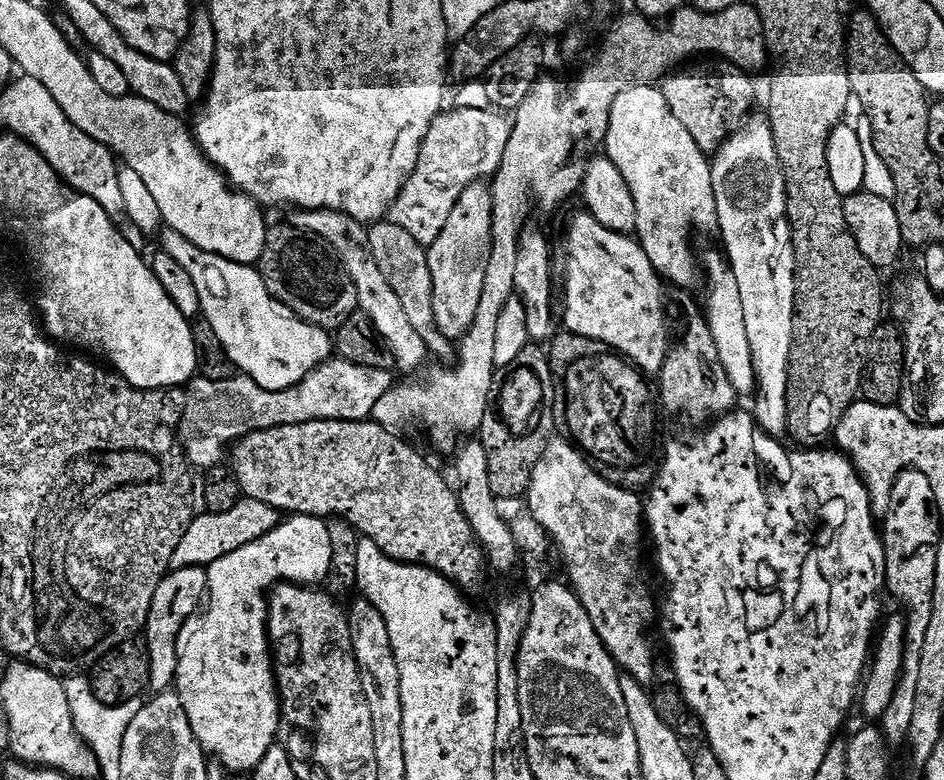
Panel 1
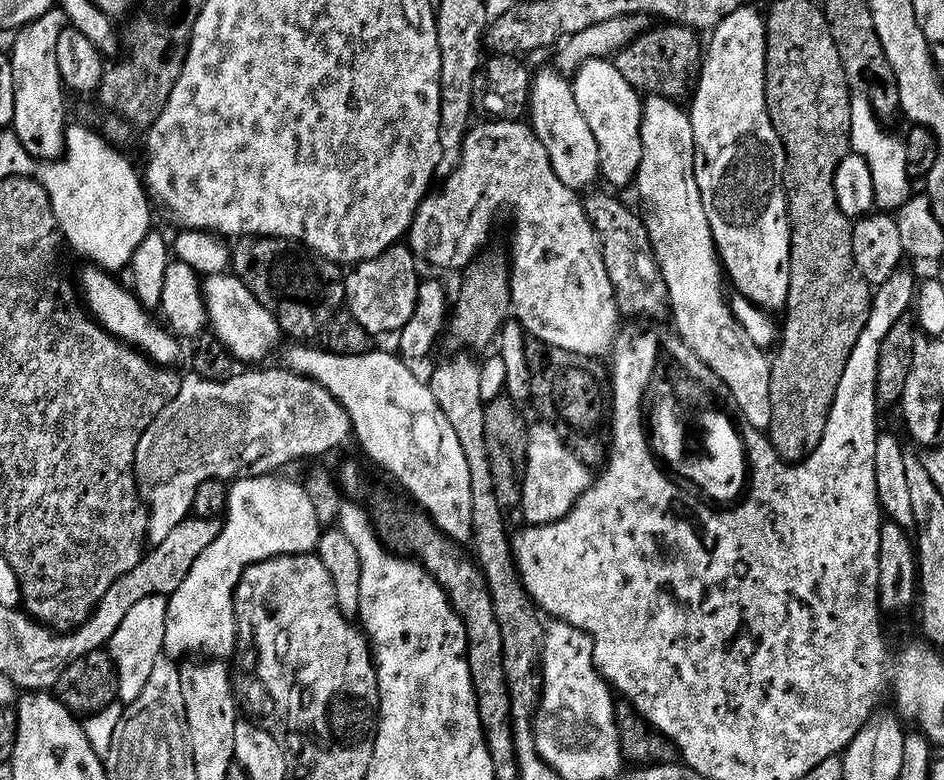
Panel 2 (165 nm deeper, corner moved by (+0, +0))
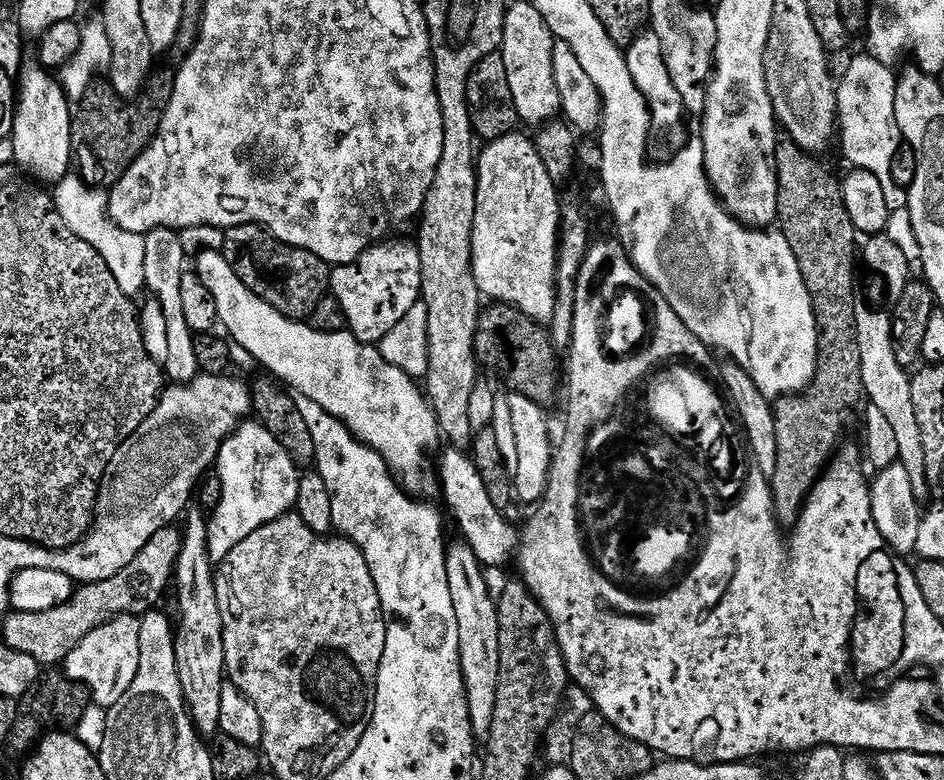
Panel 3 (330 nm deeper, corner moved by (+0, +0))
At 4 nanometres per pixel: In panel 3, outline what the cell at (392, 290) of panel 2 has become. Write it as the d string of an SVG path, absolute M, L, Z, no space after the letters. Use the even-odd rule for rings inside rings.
M384 242L379 246L373 247L369 249L367 252L364 252L363 255L357 260L356 264L346 267L345 265L335 265L330 274L330 290L335 299L339 302L339 304L343 308L343 314L345 318L345 323L347 329L352 333L352 336L355 337L360 344L365 347L375 347L379 345L381 341L387 336L387 334L398 324L398 322L402 321L406 314L410 312L414 307L417 307L423 292L421 290L421 272L422 272L422 264L421 264L421 254L419 252L419 247L417 245L410 244L388 244L392 242Z

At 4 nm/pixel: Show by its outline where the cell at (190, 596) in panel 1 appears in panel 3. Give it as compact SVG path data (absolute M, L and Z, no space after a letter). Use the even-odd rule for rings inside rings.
M121 614L100 628L95 628L68 655L62 672L73 685L85 684L92 691L92 700L103 710L111 710L128 695L140 665L140 620L132 614Z

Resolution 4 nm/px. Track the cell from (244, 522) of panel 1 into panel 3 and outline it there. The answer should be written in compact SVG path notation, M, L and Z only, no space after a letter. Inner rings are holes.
M176 526L164 528L158 534L154 534L154 538L150 538L150 542L136 555L134 562L130 562L130 566L126 566L126 570L122 570L114 578L103 580L98 584L83 585L67 604L44 613L12 612L8 619L3 621L2 639L16 652L34 658L41 666L63 665L64 661L68 659L68 655L80 645L82 638L89 636L95 628L102 627L103 624L121 614L143 614L153 611L159 605L156 603L163 598L164 591L167 588L169 591L170 585L173 583L176 575L176 563L180 558L183 546L184 538L179 527L177 529Z

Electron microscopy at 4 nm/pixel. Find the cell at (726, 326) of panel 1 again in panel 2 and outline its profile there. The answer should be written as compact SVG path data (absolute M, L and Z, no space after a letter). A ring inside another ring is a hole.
M649 95L643 101L644 117L642 118L642 162L636 171L634 189L640 195L642 219L648 237L652 243L652 250L656 254L656 261L660 263L660 273L668 287L668 302L670 316L676 319L675 331L680 339L718 374L724 383L727 395L739 406L744 420L750 426L767 430L772 421L770 410L770 378L772 366L765 349L759 348L746 334L746 330L736 320L732 313L729 297L724 297L726 276L722 271L720 257L716 255L714 234L710 230L710 218L706 218L706 206L702 206L702 190L698 190L696 177L696 147L694 146L694 126L691 115L679 107L677 101L667 100L664 96Z

